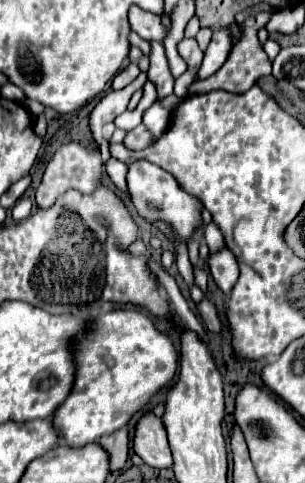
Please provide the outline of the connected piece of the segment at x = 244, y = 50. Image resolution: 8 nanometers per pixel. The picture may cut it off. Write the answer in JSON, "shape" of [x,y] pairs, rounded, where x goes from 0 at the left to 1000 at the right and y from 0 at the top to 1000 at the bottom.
{"shape":[[[813,33],[793,46],[793,70],[787,70],[780,91],[754,104],[754,112],[748,112],[741,128],[728,133],[728,141],[675,166],[630,170],[616,178],[616,199],[675,195],[675,190],[695,190],[695,186],[741,186],[741,190],[761,190],[761,195],[793,195],[813,182],[826,182],[852,157],[879,157],[885,153],[885,124],[879,124],[872,108],[852,99],[839,70],[846,70],[846,33]]]}

